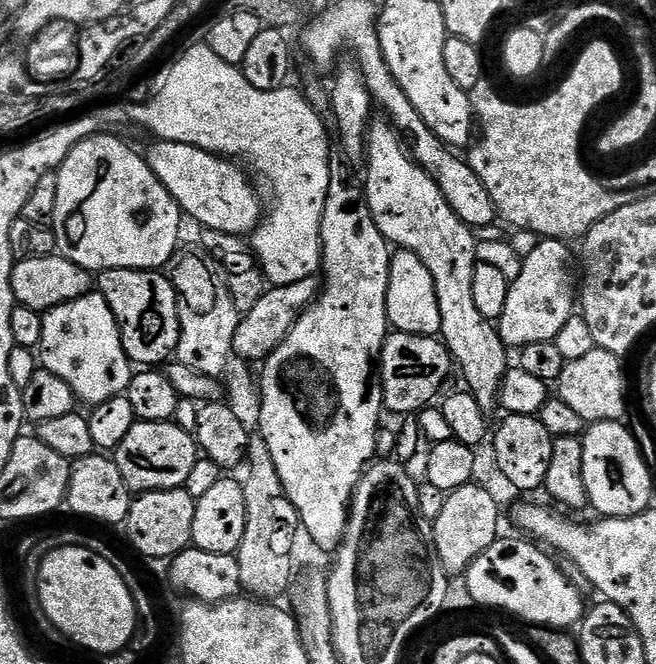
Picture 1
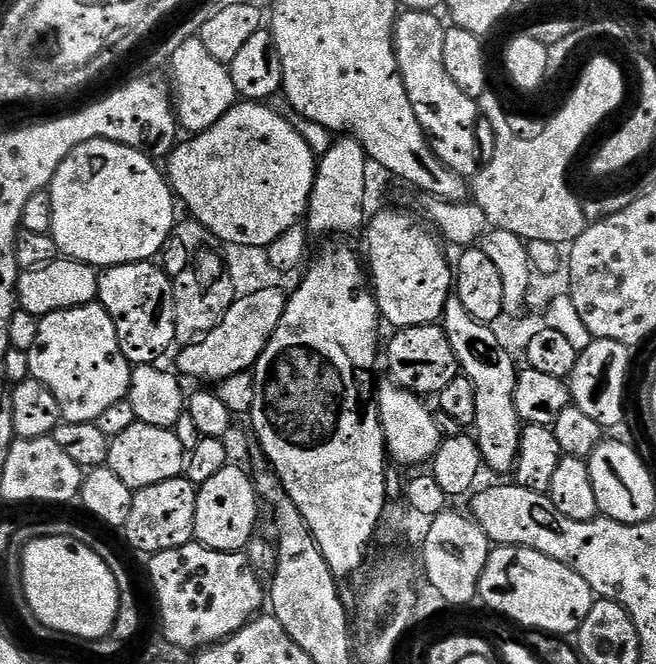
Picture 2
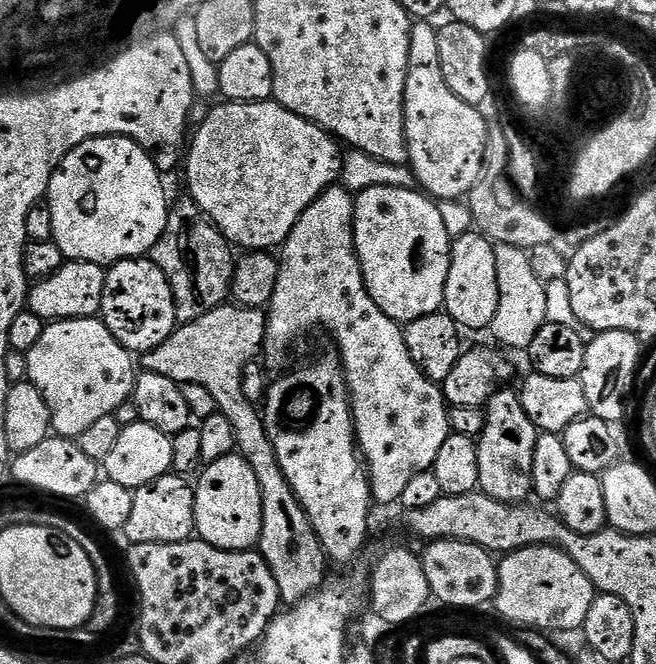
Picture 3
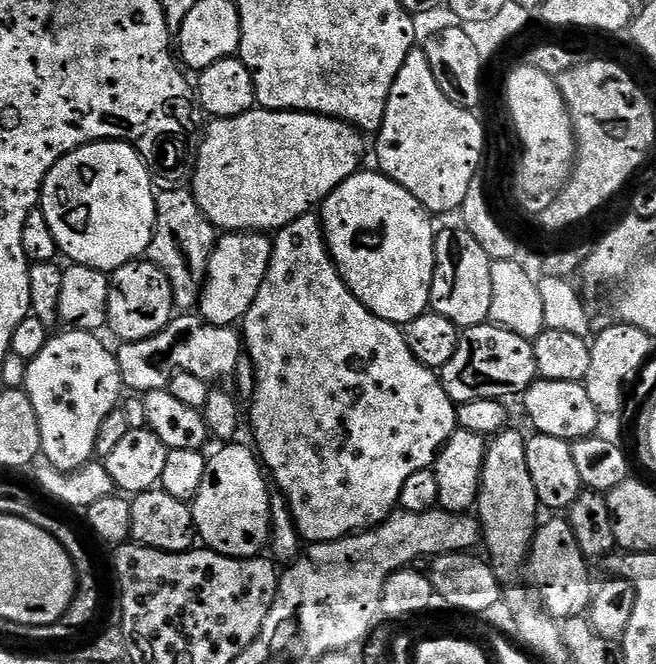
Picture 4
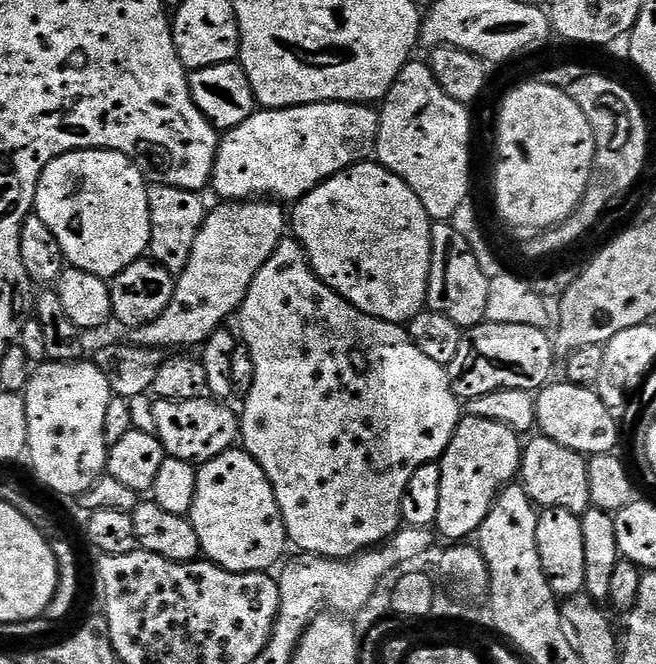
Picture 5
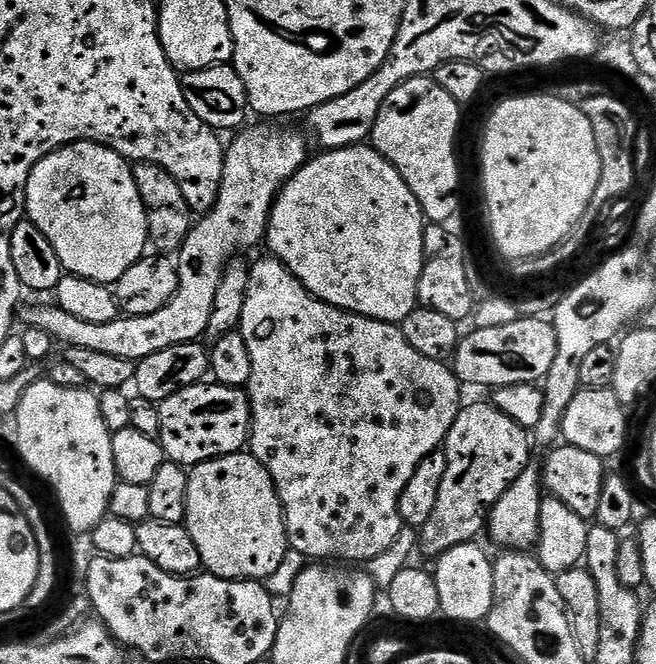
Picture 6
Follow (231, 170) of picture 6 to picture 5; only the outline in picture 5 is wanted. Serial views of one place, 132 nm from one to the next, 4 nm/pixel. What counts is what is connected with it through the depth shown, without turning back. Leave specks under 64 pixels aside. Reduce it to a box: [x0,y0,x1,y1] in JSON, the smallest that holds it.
[131,198,286,350]

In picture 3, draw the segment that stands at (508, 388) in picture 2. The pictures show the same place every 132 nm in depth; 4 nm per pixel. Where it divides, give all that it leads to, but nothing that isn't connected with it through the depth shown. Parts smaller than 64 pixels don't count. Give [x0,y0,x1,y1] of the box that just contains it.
[478,387,537,504]

